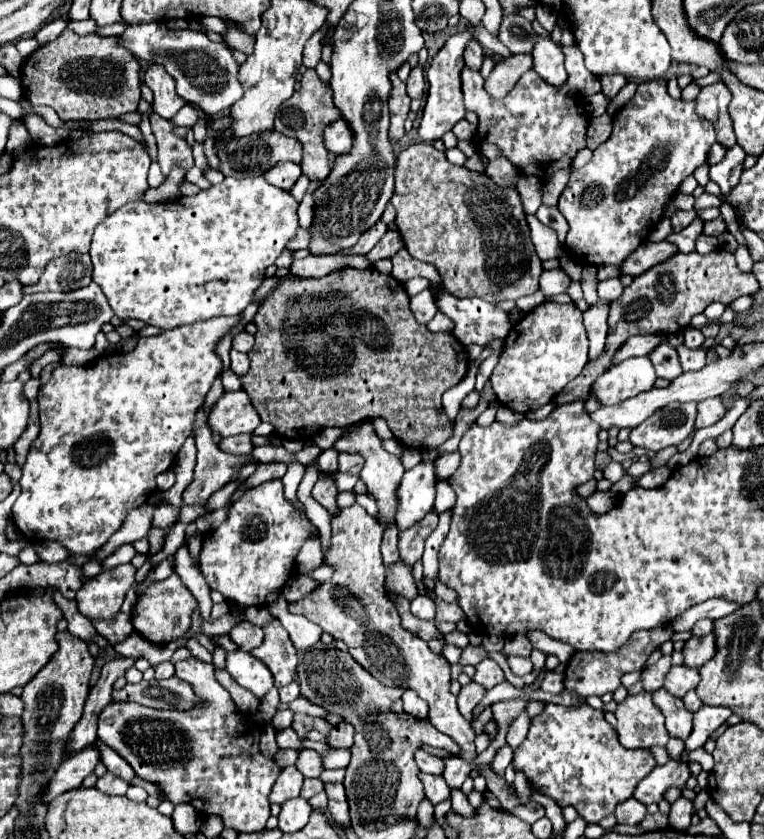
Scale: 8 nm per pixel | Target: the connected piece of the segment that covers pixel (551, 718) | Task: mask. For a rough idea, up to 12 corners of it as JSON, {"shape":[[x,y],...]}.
{"shape":[[546,703],[514,767],[586,823],[656,767],[604,711]]}

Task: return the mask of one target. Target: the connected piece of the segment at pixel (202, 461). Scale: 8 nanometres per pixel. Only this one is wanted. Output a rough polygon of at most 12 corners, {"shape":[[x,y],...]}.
{"shape":[[204,411],[194,421],[198,463],[185,505],[202,505],[246,465],[250,455],[224,453],[208,435]]}

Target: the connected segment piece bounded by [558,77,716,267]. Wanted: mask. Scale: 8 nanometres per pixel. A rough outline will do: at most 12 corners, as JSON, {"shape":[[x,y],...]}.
{"shape":[[666,79],[572,171],[566,249],[618,265],[716,143]]}

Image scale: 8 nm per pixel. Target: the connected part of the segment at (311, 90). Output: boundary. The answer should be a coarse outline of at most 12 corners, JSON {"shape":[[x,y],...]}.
{"shape":[[314,69],[278,109],[274,129],[304,145],[302,173],[330,173],[324,129],[340,119]]}

